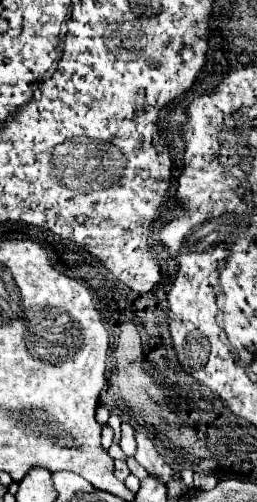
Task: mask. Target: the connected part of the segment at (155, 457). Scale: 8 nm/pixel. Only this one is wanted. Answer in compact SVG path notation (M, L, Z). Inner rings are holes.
M136 431L136 441L138 441L138 451L136 451L136 461L152 475L158 477L158 481L164 481L164 485L168 485L174 479L174 471L170 469L170 465L166 465L166 461L162 459L162 455L154 449L150 437L142 431Z

